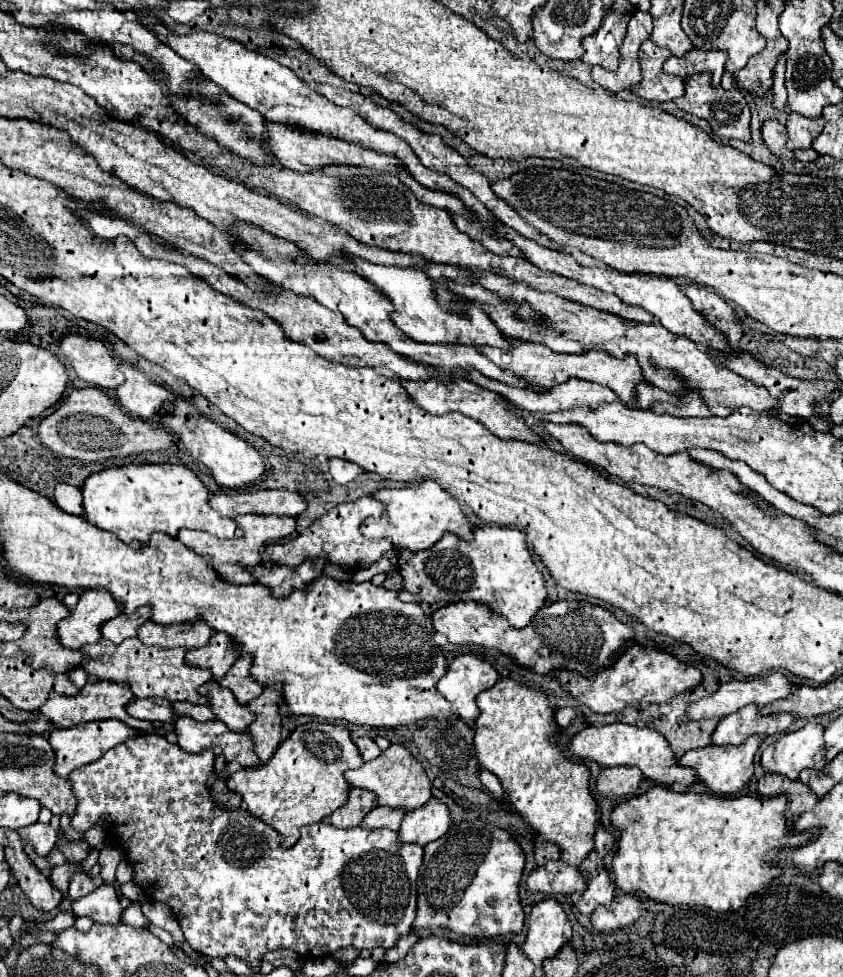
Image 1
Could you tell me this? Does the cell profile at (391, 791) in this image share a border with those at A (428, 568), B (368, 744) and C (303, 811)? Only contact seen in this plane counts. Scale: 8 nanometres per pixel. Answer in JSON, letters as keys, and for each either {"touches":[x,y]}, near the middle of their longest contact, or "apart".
{"A":"apart","B":{"touches":[374,757]},"C":{"touches":[350,769]}}

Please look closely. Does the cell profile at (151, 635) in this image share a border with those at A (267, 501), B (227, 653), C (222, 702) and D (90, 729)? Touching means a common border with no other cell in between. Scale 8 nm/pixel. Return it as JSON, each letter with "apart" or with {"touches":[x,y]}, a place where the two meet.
{"A":"apart","B":{"touches":[202,645]},"C":"apart","D":"apart"}

